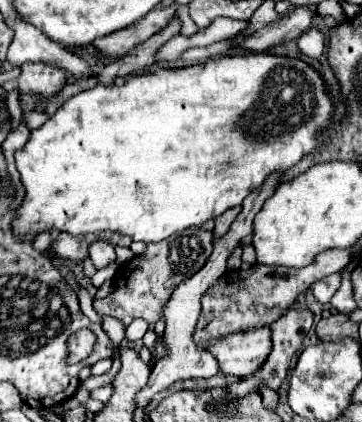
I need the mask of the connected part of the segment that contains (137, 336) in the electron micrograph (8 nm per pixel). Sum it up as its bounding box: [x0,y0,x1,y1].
[126,319,148,341]

